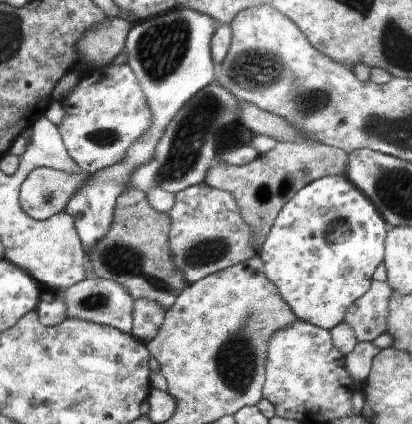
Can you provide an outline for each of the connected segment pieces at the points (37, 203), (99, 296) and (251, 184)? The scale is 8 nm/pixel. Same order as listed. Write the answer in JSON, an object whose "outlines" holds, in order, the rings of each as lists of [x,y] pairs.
{"outlines":[[[[50,167],[27,171],[20,186],[19,203],[28,216],[48,220],[67,209],[70,198],[90,178],[86,172],[66,172]]],[[[89,275],[78,284],[57,292],[57,295],[60,295],[61,300],[64,300],[64,304],[66,304],[67,318],[108,325],[131,334],[134,327],[135,299],[128,292],[128,288],[124,288],[122,284],[118,284],[114,280]]],[[[277,141],[270,152],[258,155],[256,160],[244,166],[234,166],[216,159],[206,172],[204,182],[211,187],[226,190],[236,198],[238,212],[252,230],[252,246],[259,251],[270,232],[270,226],[274,224],[281,208],[291,196],[323,176],[346,174],[348,163],[348,153],[340,148],[322,143],[310,146],[297,142]]]]}

